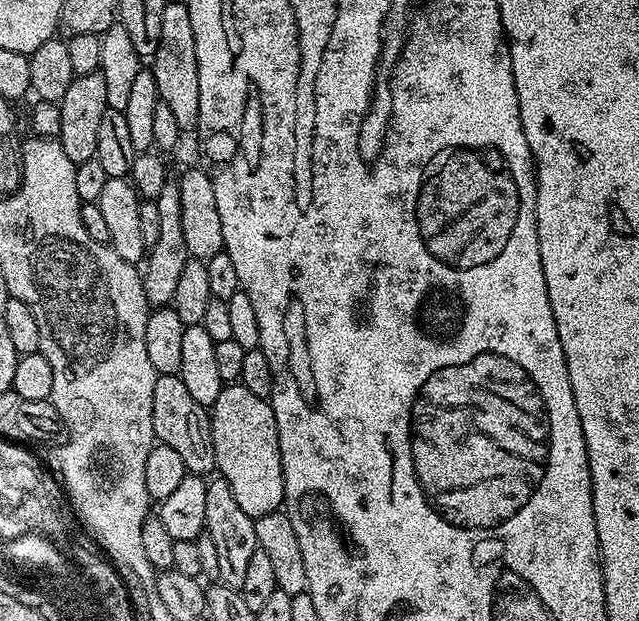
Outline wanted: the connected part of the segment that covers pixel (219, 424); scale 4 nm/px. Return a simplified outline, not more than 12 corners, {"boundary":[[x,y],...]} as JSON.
{"boundary":[[225,384],[210,409],[216,472],[250,517],[284,503],[268,400]]}

